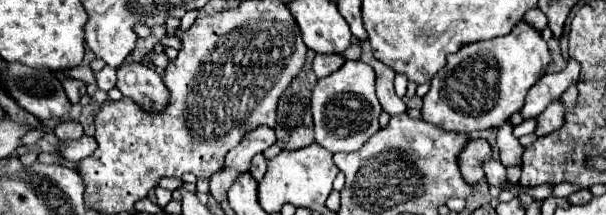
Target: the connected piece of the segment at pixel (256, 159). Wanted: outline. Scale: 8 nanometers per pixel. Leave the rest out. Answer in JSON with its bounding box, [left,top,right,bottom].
[249,154,267,182]

